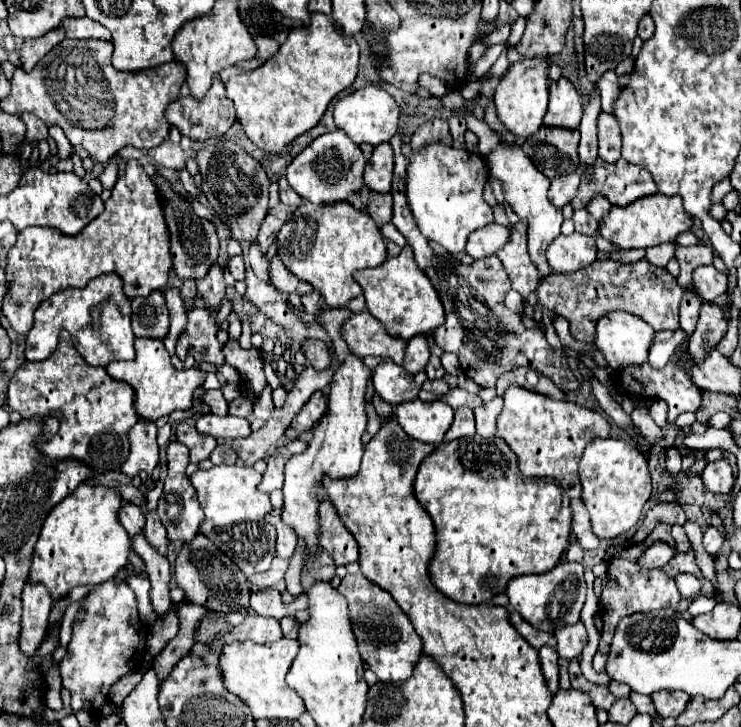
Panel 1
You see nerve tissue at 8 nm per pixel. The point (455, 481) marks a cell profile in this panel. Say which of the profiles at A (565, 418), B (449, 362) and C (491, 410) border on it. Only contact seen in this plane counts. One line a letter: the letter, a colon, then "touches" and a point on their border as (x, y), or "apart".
A: touches (521, 471)
B: apart
C: touches (484, 437)

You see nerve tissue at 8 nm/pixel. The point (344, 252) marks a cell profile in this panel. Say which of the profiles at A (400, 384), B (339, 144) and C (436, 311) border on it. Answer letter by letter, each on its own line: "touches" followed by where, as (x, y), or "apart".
A: apart
B: touches (323, 203)
C: touches (364, 268)

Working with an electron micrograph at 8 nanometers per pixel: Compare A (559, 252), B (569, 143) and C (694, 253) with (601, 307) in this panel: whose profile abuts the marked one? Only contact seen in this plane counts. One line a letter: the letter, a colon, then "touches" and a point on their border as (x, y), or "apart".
A: touches (577, 269)
B: apart
C: touches (678, 283)

